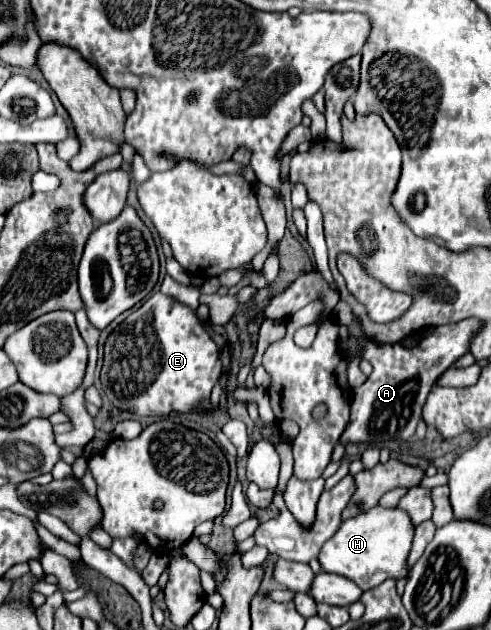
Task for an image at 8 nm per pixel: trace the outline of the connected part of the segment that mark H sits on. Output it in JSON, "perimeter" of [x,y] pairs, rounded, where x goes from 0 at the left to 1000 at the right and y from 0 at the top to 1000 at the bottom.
{"perimeter":[[[758,805],[754,811],[697,827],[680,852],[660,862],[648,890],[656,906],[701,913],[717,919],[737,938],[749,938],[786,919],[815,919],[831,913],[827,884],[839,868],[839,849],[843,833],[823,811]]]}

